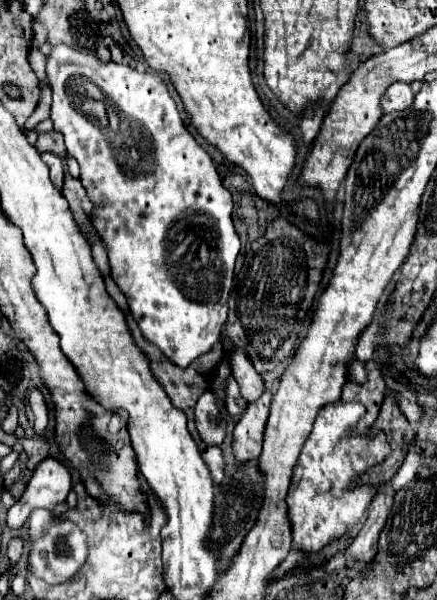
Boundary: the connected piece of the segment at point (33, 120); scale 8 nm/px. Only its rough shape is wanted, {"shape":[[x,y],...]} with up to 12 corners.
{"shape":[[41,86],[40,104],[21,129],[31,130],[50,117],[52,92]]}

